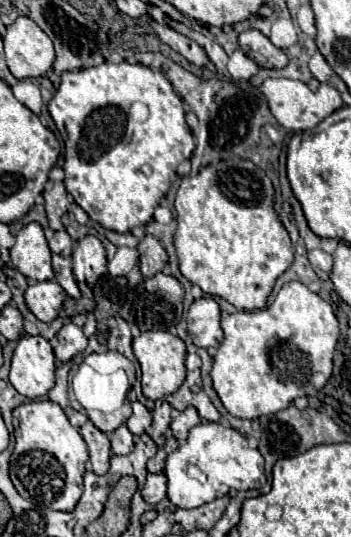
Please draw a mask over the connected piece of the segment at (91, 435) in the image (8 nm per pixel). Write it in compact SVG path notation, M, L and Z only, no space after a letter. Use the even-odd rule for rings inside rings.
M86 421L80 427L80 435L84 437L84 441L90 449L92 471L96 475L106 475L108 469L110 469L110 441L108 441L108 435L102 433L98 427L94 427L92 421Z

